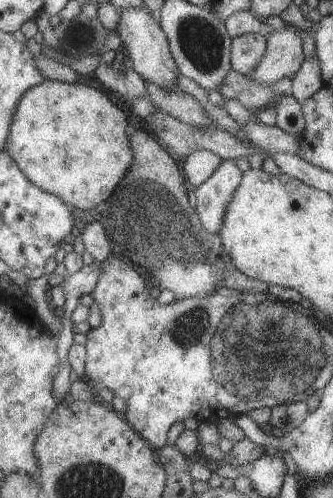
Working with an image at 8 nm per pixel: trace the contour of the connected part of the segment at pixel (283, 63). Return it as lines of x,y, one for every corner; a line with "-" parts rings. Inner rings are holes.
287,25
282,30
272,30
268,36
265,37
266,46
264,54
260,56
260,62
256,64
254,70
250,70
250,74
246,78
250,78
256,84
274,84
284,77
292,77
296,74
304,62
302,41
298,35
300,30

